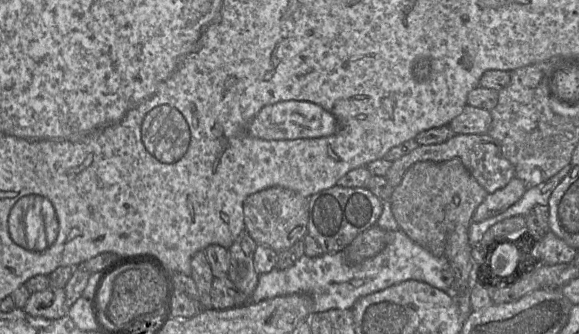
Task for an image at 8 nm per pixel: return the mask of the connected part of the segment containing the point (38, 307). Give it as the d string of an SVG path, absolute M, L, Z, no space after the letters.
M49 286L44 291L32 293L23 310L33 317L62 318L68 313L64 288Z

